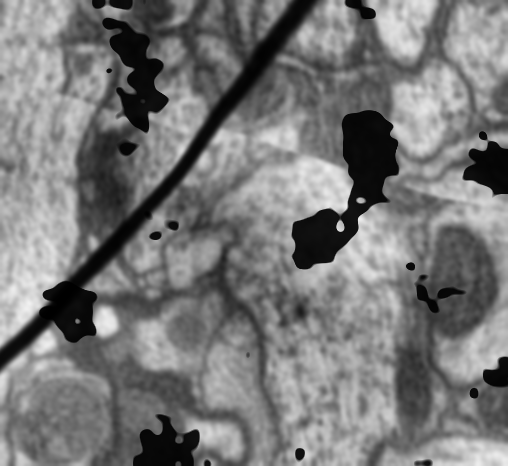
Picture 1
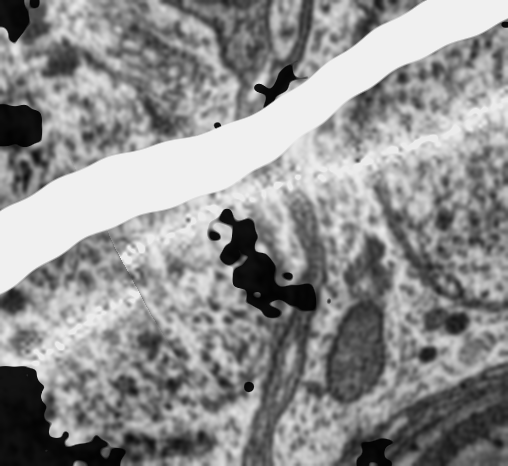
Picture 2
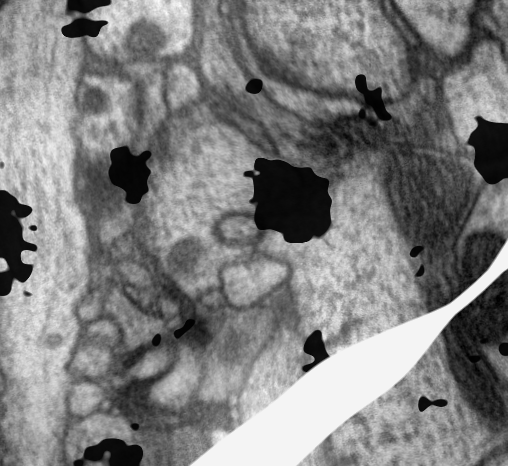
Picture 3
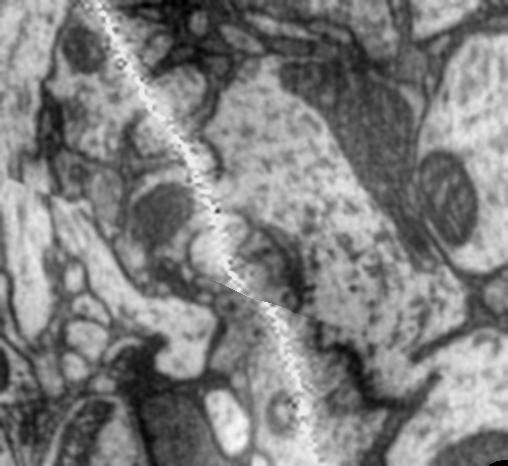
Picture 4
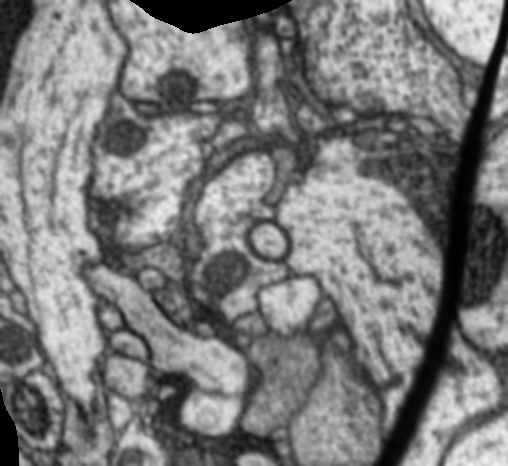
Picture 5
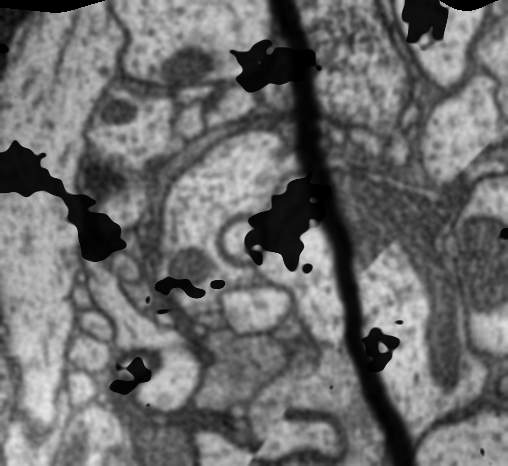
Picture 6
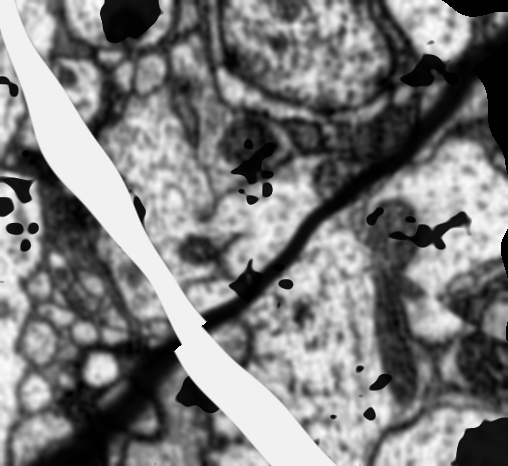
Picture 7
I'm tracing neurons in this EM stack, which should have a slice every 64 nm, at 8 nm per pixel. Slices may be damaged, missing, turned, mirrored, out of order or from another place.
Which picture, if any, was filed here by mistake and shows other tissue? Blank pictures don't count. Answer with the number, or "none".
2

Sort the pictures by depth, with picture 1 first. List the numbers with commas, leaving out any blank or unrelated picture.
1, 7, 3, 6, 5, 4

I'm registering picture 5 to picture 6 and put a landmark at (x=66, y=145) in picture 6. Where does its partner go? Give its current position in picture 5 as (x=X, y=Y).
(x=71, y=187)

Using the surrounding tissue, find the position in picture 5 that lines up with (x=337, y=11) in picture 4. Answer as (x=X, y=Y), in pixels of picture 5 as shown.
(x=413, y=104)

